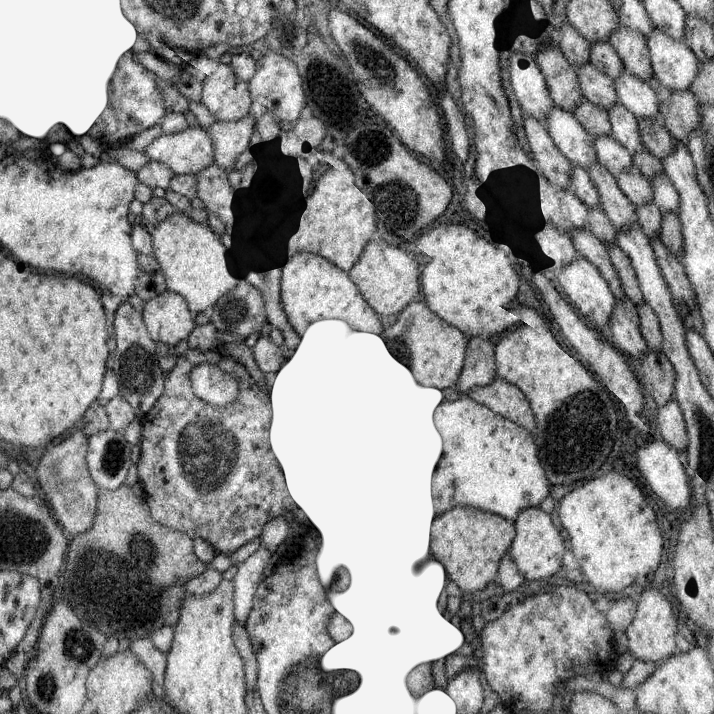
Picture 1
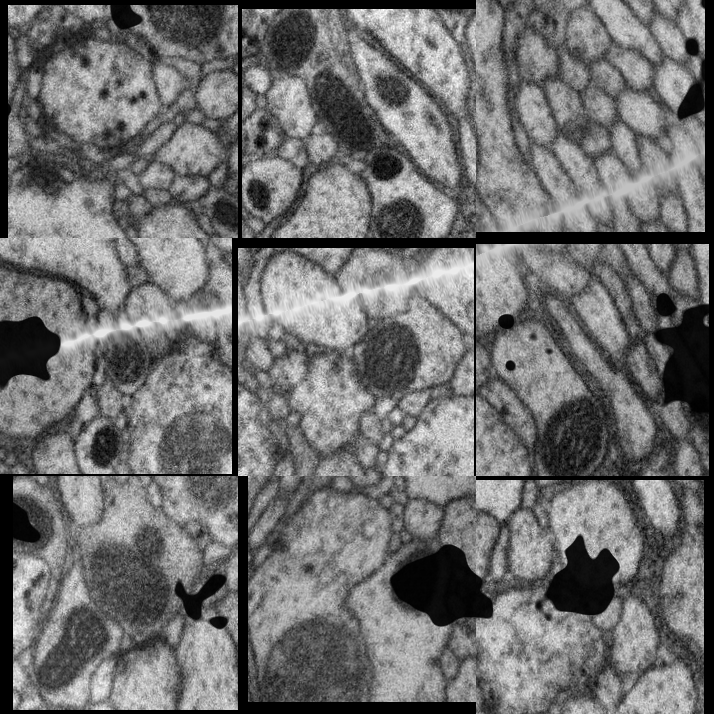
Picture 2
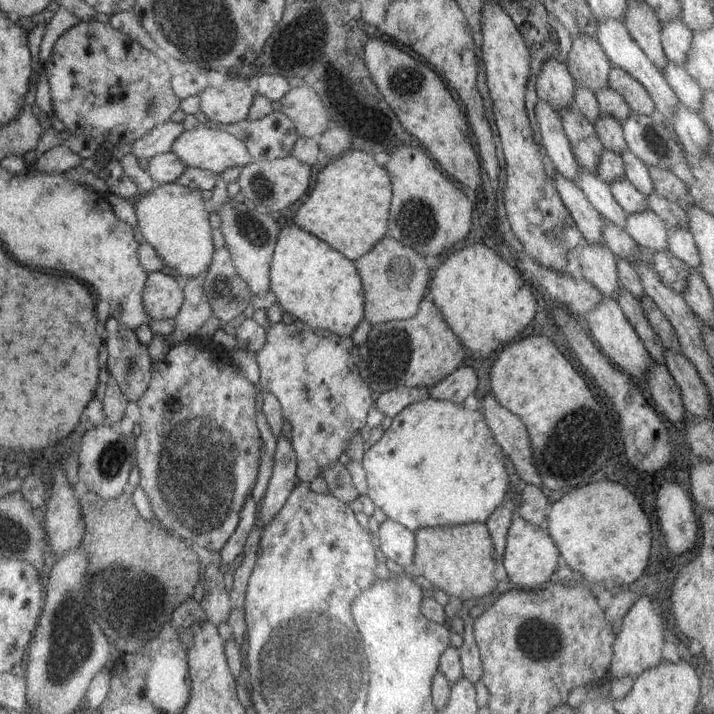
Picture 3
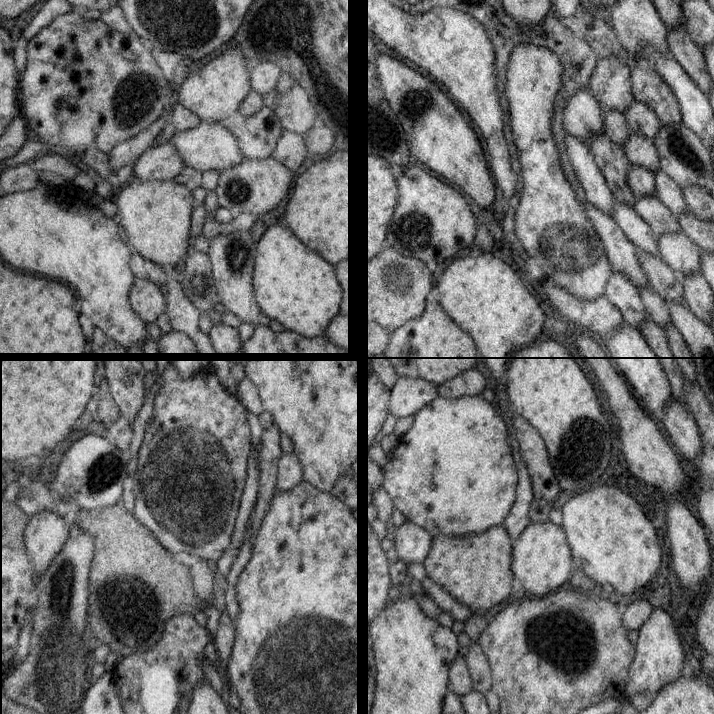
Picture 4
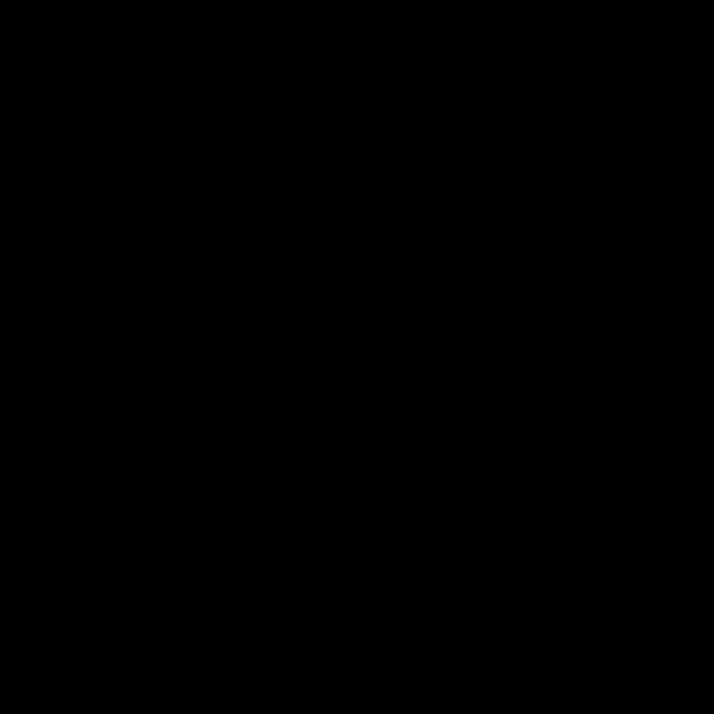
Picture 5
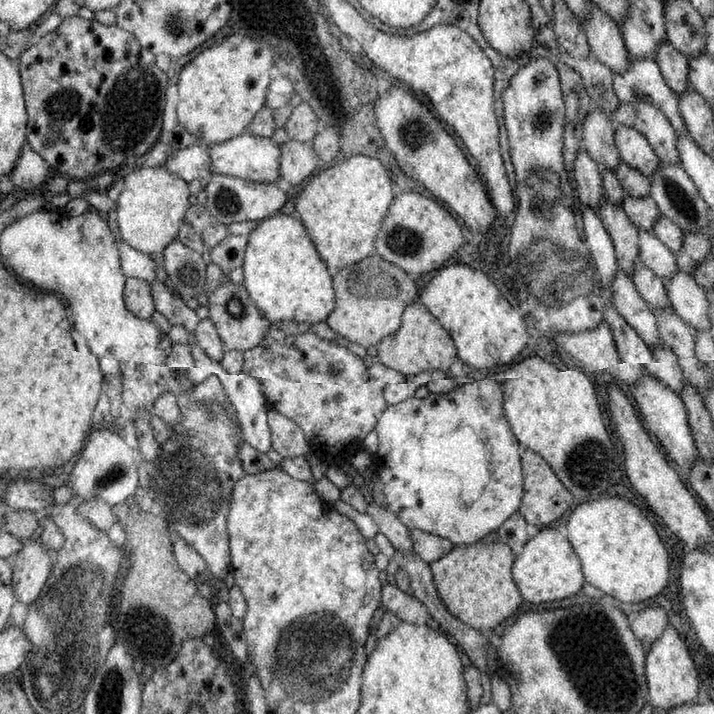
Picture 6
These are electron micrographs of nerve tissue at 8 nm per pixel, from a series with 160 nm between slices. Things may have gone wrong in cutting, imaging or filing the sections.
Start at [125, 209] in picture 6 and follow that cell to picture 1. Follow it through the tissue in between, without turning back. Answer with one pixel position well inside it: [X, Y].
[196, 263]

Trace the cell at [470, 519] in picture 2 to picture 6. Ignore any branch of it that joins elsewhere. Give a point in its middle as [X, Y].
[475, 580]

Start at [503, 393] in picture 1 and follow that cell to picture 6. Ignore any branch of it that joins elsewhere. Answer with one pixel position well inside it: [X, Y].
[546, 499]

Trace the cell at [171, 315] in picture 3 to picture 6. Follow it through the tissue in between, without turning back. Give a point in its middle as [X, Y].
[137, 297]

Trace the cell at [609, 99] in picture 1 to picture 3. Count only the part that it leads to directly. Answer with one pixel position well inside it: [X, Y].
[609, 132]

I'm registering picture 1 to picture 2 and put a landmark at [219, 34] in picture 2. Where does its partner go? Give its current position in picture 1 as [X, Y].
[206, 25]

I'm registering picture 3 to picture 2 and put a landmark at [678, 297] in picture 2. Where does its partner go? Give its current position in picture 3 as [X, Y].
[679, 290]

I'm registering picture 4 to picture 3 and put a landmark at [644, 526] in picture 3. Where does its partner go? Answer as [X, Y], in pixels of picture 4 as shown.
[650, 528]

